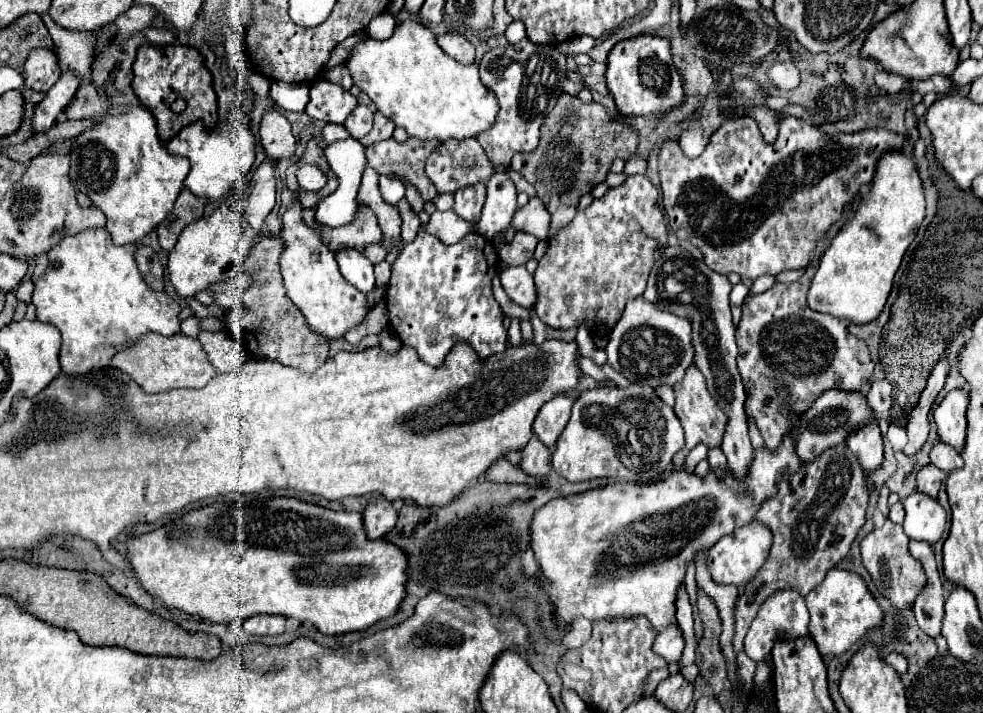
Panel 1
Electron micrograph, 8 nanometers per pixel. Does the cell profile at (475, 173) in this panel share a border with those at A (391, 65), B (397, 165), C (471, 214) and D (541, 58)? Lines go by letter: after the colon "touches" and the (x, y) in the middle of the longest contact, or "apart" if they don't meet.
A: touches (457, 139)
B: touches (426, 174)
C: touches (469, 185)
D: touches (485, 151)

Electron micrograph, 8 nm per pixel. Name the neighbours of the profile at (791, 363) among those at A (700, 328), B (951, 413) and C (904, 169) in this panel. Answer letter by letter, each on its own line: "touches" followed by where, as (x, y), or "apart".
A: touches (739, 372)
B: apart
C: touches (818, 310)

